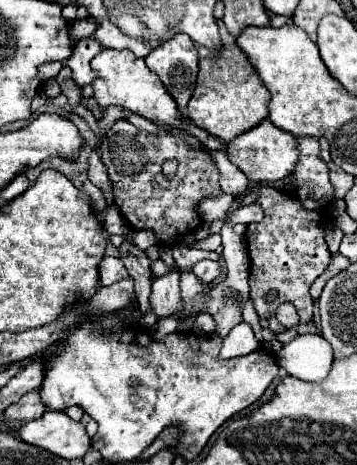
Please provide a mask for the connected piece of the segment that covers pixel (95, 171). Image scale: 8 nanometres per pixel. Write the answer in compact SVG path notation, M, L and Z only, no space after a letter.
M93 151L91 157L89 157L89 179L105 193L107 205L113 205L113 185L111 185L109 177L107 177L107 171L103 169L99 151Z

